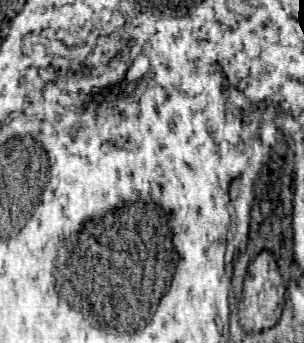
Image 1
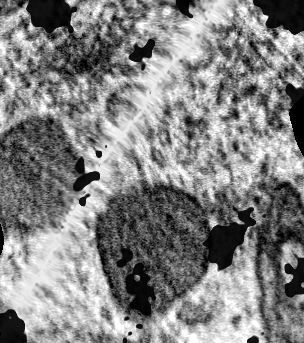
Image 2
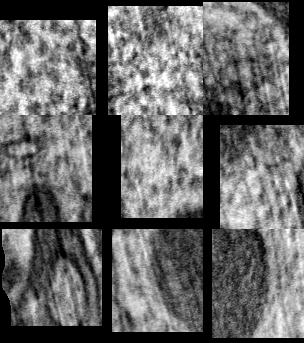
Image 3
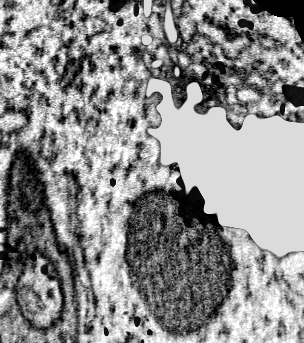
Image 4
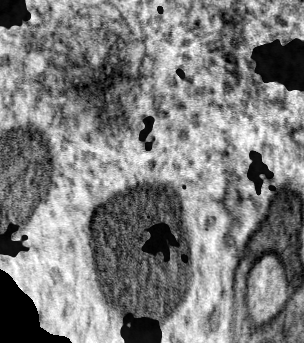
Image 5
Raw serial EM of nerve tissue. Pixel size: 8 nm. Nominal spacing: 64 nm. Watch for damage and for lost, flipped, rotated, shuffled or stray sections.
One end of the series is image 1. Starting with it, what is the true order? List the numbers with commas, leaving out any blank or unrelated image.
1, 4, 3, 5, 2

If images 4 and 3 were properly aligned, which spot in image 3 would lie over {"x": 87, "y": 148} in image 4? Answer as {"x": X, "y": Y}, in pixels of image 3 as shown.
{"x": 131, "y": 170}

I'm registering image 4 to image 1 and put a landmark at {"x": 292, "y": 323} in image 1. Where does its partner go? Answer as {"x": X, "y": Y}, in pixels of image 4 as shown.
{"x": 12, "y": 325}

